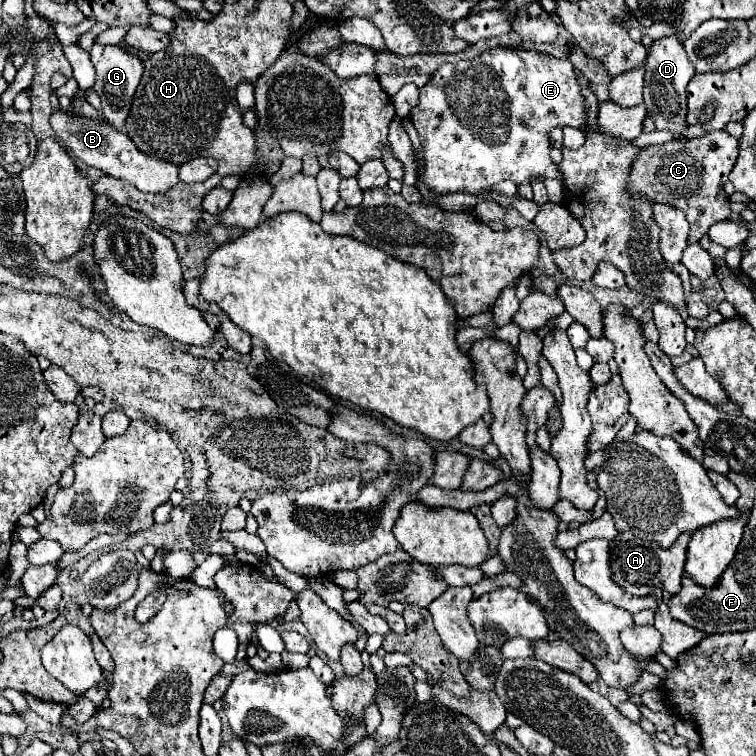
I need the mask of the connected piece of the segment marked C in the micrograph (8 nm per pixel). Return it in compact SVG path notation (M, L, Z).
M711 131L705 137L693 137L687 143L669 141L665 145L649 145L641 151L631 169L629 189L647 191L647 197L665 197L667 205L683 209L691 225L689 243L697 243L713 223L725 221L731 213L723 185L737 161L737 139L725 131Z

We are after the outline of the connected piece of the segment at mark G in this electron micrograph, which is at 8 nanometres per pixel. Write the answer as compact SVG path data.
M95 43L91 47L91 61L95 65L95 91L101 97L103 105L103 117L117 129L123 127L129 109L131 109L131 99L135 95L135 89L139 85L139 79L143 75L143 61L139 55L131 53L127 47L121 45L101 45Z

